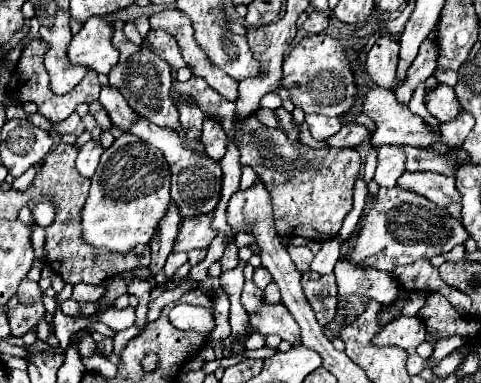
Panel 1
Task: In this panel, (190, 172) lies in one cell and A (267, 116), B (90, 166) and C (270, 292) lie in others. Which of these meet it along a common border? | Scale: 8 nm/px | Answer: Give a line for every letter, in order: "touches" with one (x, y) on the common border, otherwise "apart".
A: apart
B: apart
C: apart

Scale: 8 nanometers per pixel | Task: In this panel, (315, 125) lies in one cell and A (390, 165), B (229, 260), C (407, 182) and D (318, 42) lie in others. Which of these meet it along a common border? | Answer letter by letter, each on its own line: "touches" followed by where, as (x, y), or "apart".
A: apart
B: apart
C: apart
D: touches (321, 114)

